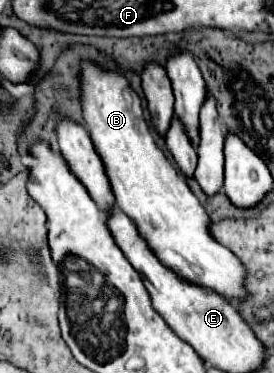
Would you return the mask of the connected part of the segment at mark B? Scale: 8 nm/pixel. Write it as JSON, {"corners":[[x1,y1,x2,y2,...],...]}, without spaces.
{"corners":[[91,60,81,62,81,110,99,158,107,170,115,204,137,222,157,258,189,282,207,286,227,300,243,298,245,268,239,258,213,240,207,230,209,216,191,192,183,174,157,146,151,126,145,120,139,94,119,70,109,70]]}

